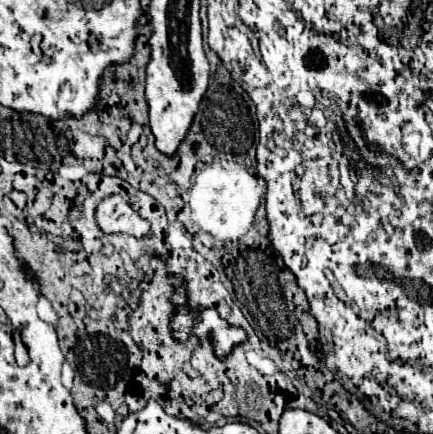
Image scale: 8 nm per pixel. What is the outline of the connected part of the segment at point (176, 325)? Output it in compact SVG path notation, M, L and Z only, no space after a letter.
M178 279L178 285L172 291L172 295L170 295L170 303L174 305L172 315L170 315L170 323L168 323L170 335L172 335L174 341L182 341L182 343L188 341L188 337L206 339L212 345L214 355L220 357L220 361L224 361L232 353L234 347L238 347L238 345L242 345L242 343L248 341L248 335L246 335L246 331L242 327L228 325L228 321L224 317L220 317L216 309L210 309L210 307L196 307L196 309L192 309L192 305L188 303L186 285L188 285L186 279Z

